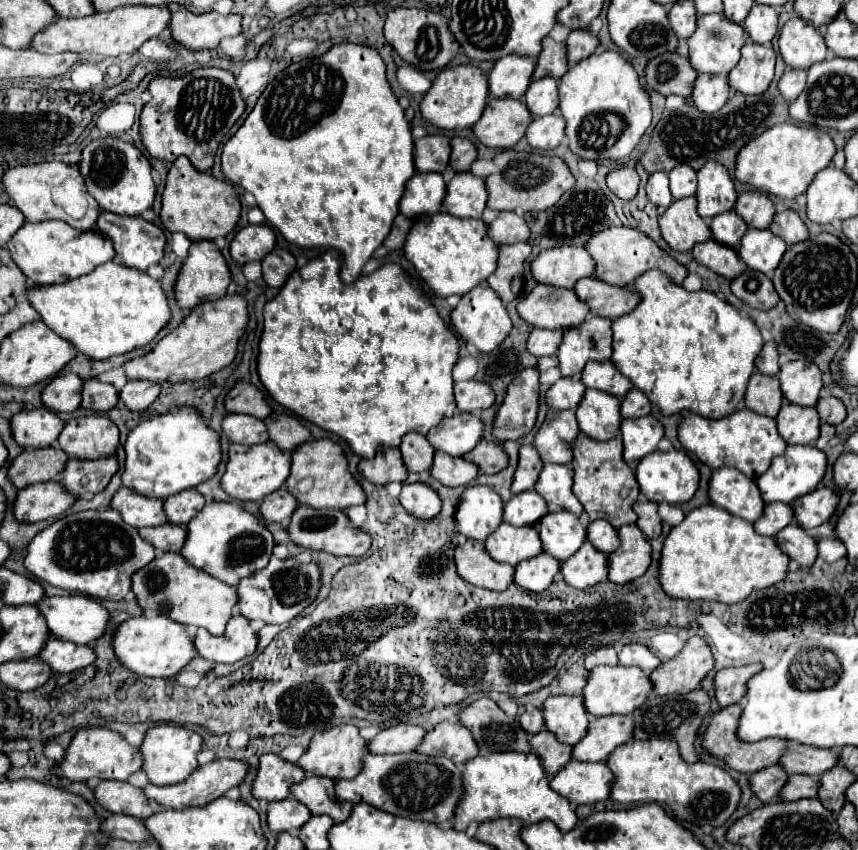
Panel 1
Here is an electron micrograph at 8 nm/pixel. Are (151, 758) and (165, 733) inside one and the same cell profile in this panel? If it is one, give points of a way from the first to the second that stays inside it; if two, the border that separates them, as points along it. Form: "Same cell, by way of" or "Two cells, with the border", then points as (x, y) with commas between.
Same cell, by way of (149, 754), (162, 746)

